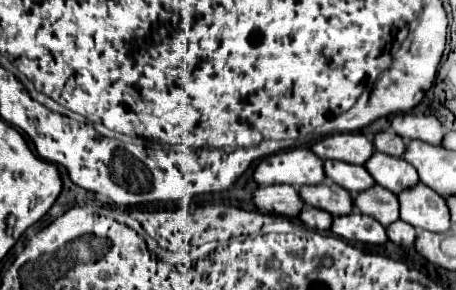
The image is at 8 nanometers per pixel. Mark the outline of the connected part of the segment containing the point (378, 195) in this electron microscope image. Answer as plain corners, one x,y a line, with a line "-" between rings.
374,185
372,189
358,193
354,197
354,201
356,201
354,205
356,205
356,209
360,209
360,213
374,217
384,227
388,227
400,219
398,197
380,185

